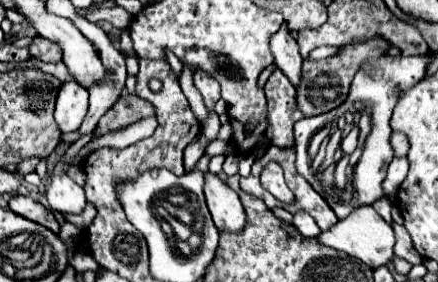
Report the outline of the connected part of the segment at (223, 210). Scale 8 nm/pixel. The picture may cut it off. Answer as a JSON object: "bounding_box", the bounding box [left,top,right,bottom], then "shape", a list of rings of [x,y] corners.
{"bounding_box":[203,173,245,233],"shape":[[[211,173],[205,176],[203,191],[215,227],[227,233],[241,233],[245,225],[245,211],[237,193],[229,189],[225,181]]]}

